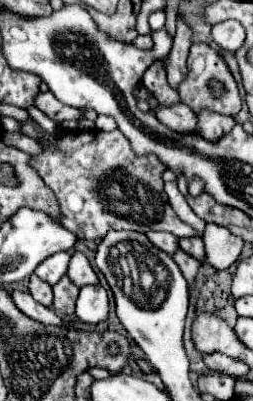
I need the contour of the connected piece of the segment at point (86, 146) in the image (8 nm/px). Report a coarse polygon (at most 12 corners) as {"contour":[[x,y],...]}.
{"contour":[[57,130],[31,166],[79,240],[197,232],[173,212],[155,156],[119,130]]}

